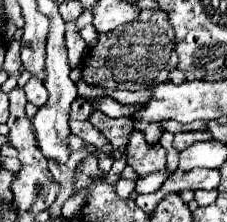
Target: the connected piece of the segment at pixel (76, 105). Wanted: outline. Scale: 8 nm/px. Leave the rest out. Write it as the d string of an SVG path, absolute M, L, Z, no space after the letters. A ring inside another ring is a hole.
M77 98L71 106L71 120L89 120L93 114L93 102L89 98Z

